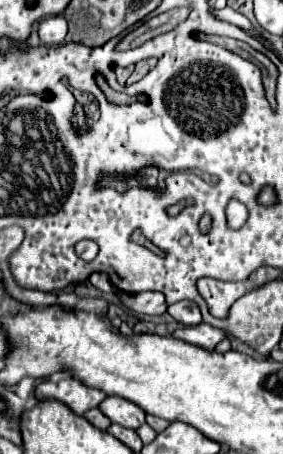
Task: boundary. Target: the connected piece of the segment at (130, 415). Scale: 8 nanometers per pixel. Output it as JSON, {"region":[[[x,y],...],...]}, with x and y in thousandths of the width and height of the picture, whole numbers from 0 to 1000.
{"region":[[[375,872],[353,890],[353,903],[410,934],[438,943],[495,943],[516,930],[516,907],[473,885],[424,872]]]}

